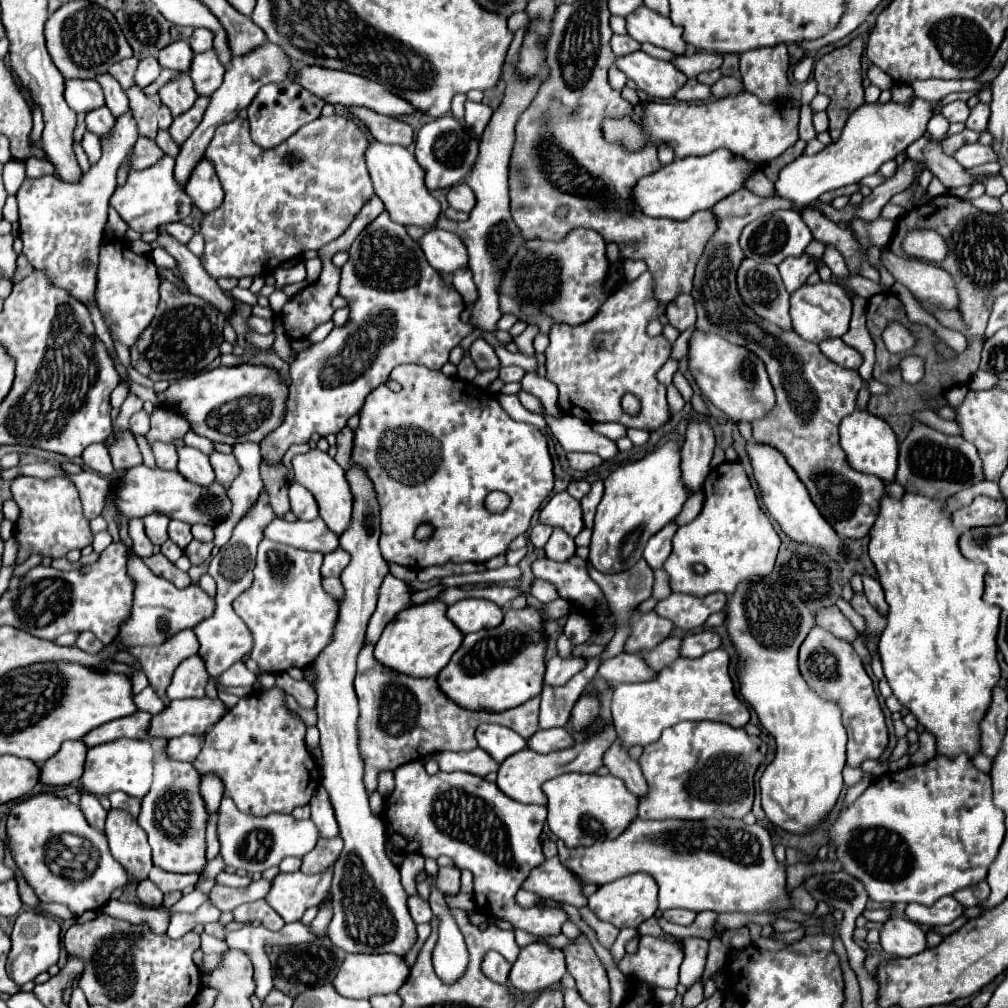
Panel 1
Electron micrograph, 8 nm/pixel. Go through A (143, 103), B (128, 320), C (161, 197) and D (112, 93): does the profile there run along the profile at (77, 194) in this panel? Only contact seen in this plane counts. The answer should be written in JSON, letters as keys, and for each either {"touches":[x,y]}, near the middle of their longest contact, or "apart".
{"A":{"touches":[136,121]},"B":{"touches":[96,275]},"C":{"touches":[112,195]},"D":{"touches":[123,113]}}

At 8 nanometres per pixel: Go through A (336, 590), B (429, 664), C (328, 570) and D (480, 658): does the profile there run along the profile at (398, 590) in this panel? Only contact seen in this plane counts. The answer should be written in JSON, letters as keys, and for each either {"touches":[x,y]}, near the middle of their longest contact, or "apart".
{"A":"apart","B":{"touches":[390,621]},"C":"apart","D":"apart"}

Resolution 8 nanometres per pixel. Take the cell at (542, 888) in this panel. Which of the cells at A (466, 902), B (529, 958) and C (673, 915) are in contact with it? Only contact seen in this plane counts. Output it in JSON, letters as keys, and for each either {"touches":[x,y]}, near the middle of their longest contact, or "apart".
{"A":"apart","B":"apart","C":"apart"}

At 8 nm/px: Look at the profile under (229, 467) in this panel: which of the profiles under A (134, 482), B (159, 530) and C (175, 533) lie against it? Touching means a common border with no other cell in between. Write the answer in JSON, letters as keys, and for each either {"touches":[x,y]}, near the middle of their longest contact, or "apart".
{"A":{"touches":[222,482]},"B":"apart","C":"apart"}

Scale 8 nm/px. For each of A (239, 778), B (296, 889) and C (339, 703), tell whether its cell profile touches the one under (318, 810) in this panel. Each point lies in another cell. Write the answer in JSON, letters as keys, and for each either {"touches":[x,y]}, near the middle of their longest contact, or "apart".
{"A":{"touches":[312,794]},"B":"apart","C":{"touches":[332,808]}}

